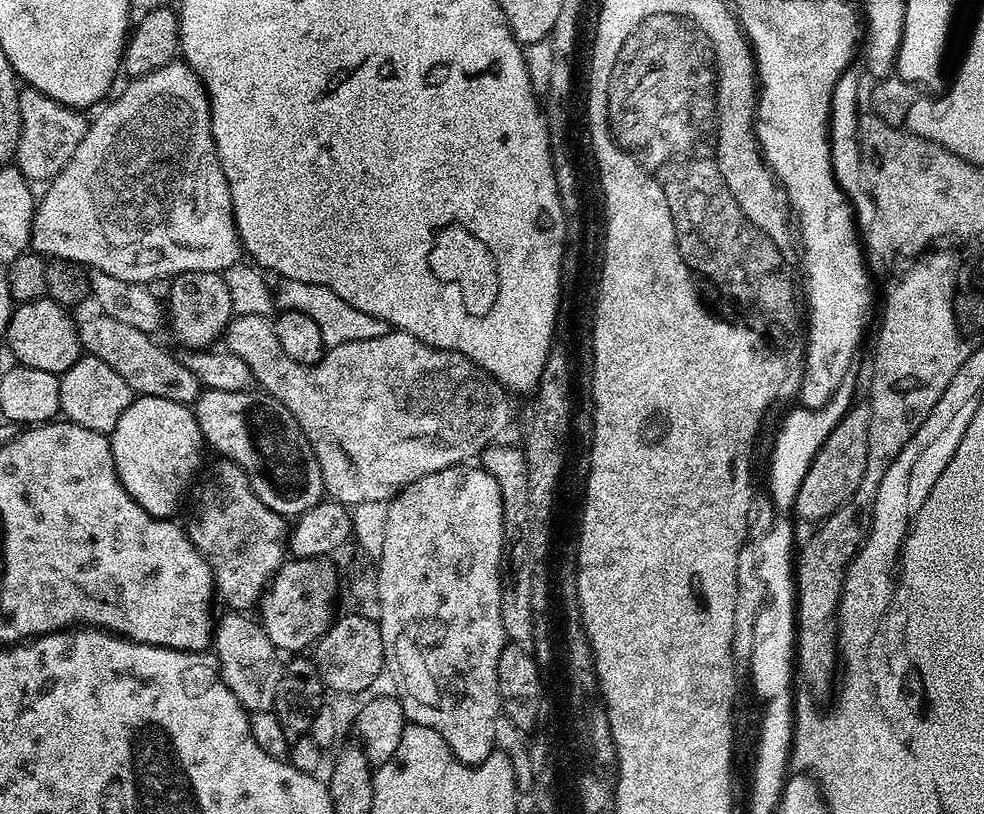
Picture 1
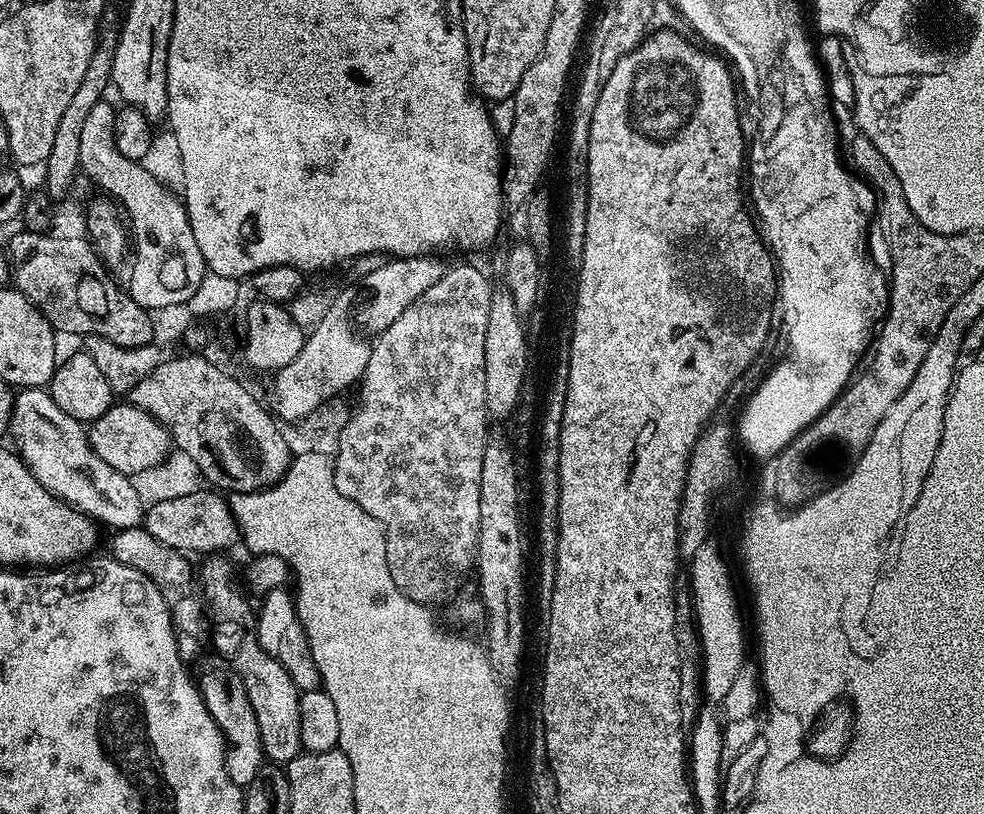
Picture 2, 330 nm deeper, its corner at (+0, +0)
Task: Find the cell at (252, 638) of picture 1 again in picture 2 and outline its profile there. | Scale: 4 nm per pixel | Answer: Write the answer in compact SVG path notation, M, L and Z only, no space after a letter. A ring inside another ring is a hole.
M25 388L13 397L9 433L17 444L15 447L20 459L38 478L38 482L64 503L91 516L105 529L119 530L143 525L146 510L129 477L94 454L83 423L59 409L47 389Z

